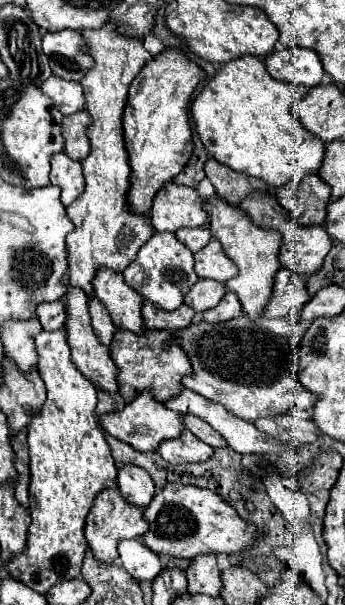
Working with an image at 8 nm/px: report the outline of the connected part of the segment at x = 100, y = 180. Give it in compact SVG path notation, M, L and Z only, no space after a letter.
M105 24L103 28L97 30L83 30L85 40L91 46L91 56L95 60L95 66L87 76L81 80L81 86L85 88L85 100L87 100L87 112L93 118L93 126L89 128L89 138L91 138L91 154L87 160L81 162L83 166L83 176L85 176L85 192L79 196L77 204L71 204L67 208L69 220L75 224L75 230L67 236L67 246L69 246L69 286L81 288L89 298L93 298L93 278L101 268L111 268L115 272L123 272L135 258L139 248L155 234L149 214L135 214L127 202L127 194L131 188L131 164L123 140L123 108L127 102L127 90L133 78L141 72L141 68L151 60L151 54L143 48L141 40L131 40L123 38L115 32L113 24Z

